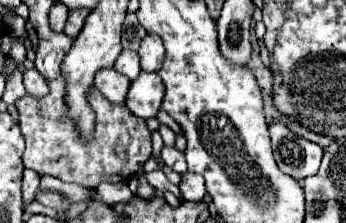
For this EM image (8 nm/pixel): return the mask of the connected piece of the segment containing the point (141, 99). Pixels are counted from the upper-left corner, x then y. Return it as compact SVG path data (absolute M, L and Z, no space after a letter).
M140 71L138 79L132 81L126 97L126 107L132 115L150 119L156 117L164 99L164 83L156 73Z

